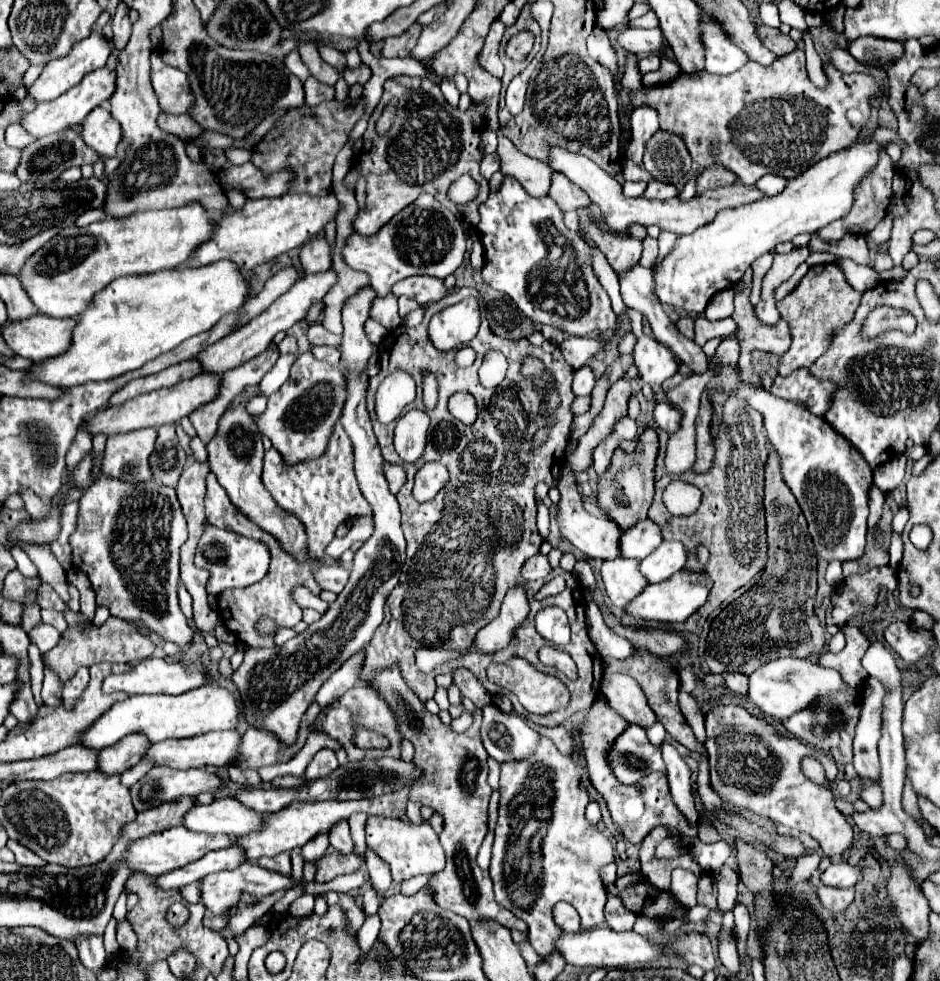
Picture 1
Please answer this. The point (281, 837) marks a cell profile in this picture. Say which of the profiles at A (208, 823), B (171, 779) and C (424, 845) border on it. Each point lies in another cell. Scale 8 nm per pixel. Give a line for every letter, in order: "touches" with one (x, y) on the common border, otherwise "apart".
A: touches (253, 830)
B: apart
C: touches (386, 816)

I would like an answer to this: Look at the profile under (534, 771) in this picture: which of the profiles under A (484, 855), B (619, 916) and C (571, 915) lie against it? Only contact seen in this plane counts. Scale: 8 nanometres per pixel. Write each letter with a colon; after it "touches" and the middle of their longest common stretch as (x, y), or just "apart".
A: touches (491, 850)
B: touches (603, 910)
C: touches (573, 907)

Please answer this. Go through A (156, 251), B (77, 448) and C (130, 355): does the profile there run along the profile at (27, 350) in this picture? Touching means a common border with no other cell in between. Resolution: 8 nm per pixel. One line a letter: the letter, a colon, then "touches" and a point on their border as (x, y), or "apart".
A: touches (56, 317)
B: apart
C: touches (67, 348)

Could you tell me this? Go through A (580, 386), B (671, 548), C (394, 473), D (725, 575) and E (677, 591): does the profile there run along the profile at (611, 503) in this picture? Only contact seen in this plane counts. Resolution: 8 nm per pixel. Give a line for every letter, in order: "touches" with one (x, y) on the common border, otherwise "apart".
A: apart
B: apart
C: apart
D: touches (652, 499)
E: apart

